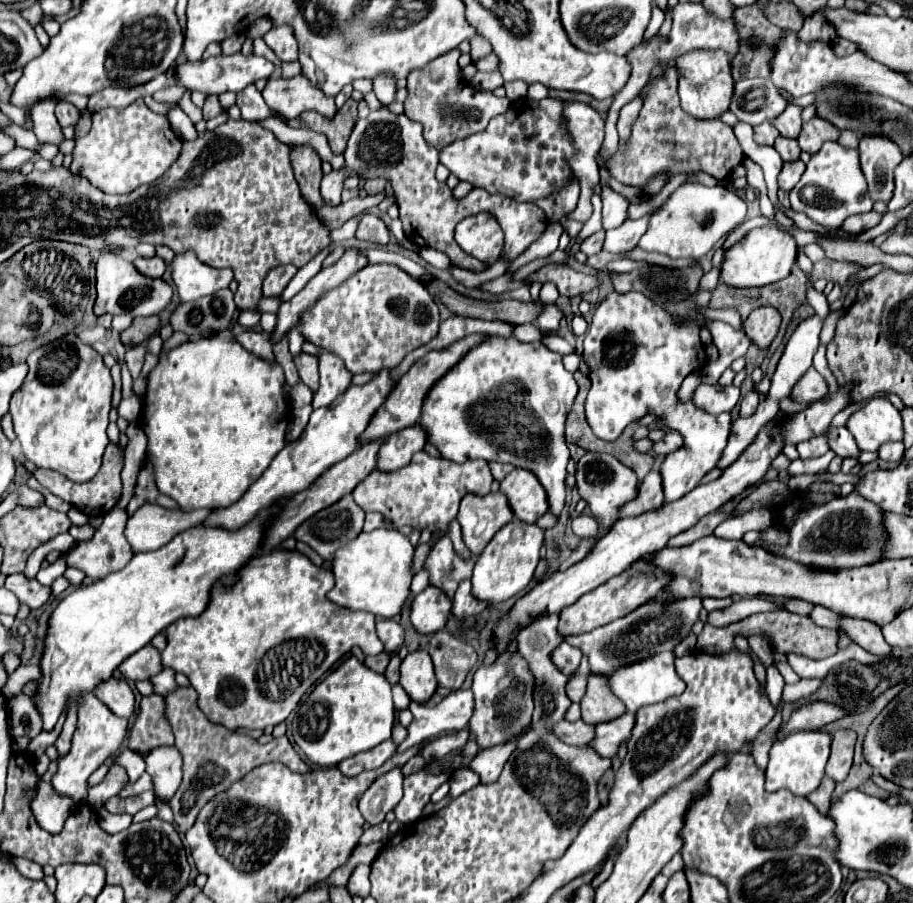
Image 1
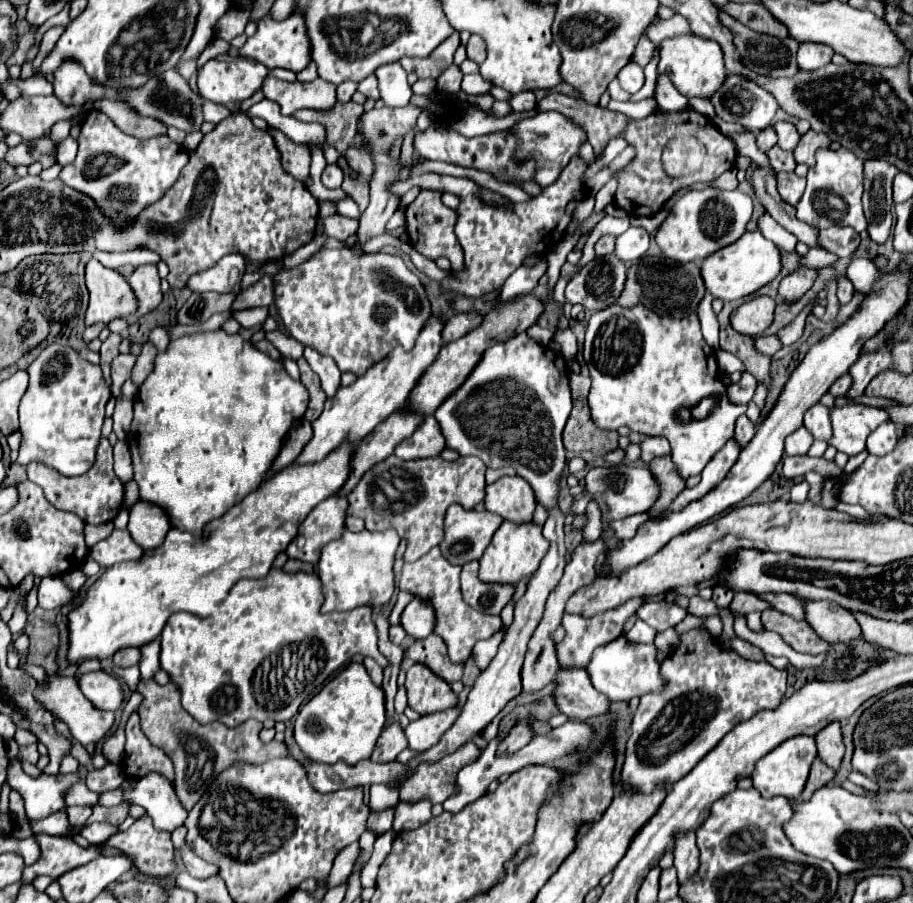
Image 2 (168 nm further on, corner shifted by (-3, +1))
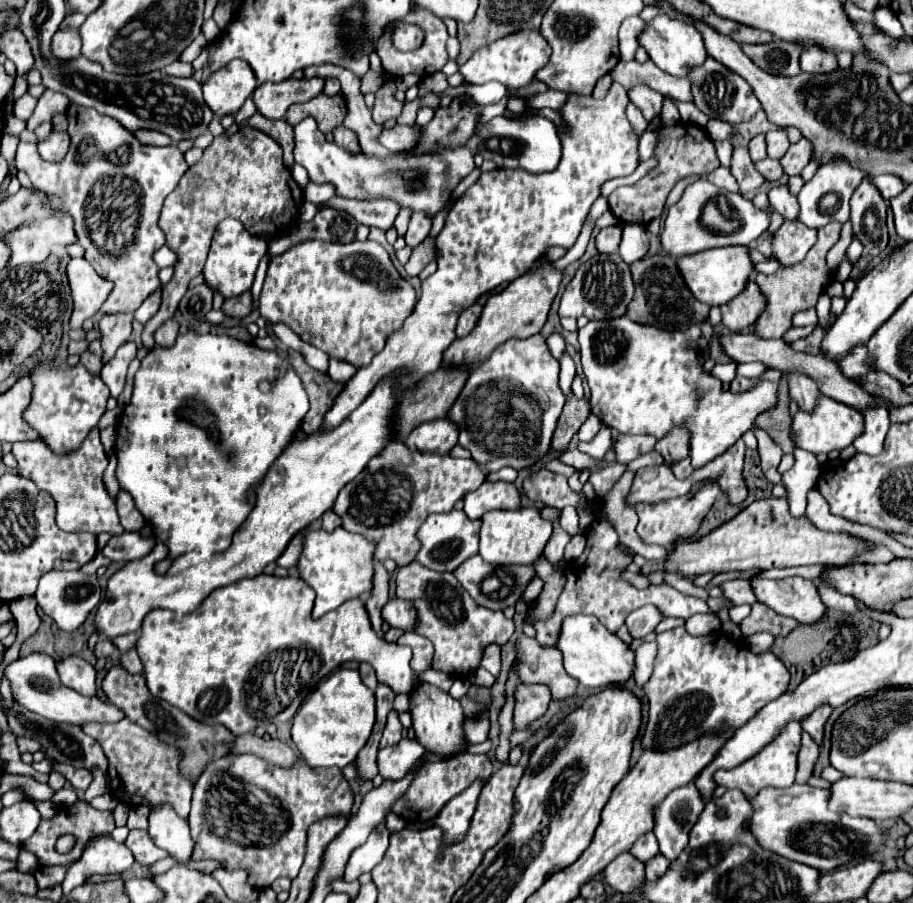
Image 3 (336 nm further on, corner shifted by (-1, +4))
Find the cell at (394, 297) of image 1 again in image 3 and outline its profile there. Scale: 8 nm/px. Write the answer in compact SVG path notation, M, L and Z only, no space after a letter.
M304 241L292 245L286 253L270 257L262 295L260 295L260 315L270 323L288 325L302 341L326 351L330 357L352 363L354 367L364 367L372 357L384 349L386 339L402 327L406 317L412 313L416 303L414 287L400 277L394 269L386 249L376 241L352 241L348 245L324 243L324 241Z

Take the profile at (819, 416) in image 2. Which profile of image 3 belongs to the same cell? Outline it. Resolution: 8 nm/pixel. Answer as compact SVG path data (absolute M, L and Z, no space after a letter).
M792 371L788 373L788 387L790 387L790 397L800 405L800 409L812 411L816 407L820 391L810 377L802 375L800 371Z

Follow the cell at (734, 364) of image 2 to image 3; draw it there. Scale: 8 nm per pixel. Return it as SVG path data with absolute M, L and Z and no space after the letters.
M742 363L738 365L738 375L748 377L748 379L758 379L768 367L764 363Z

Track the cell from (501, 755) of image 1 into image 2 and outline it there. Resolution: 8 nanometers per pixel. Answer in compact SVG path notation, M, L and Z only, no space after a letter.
M528 720L518 722L518 726L514 726L514 730L510 732L510 736L506 736L506 740L500 742L500 750L496 750L496 754L502 756L510 756L516 750L520 750L522 746L526 746L532 740L532 732L528 728Z

